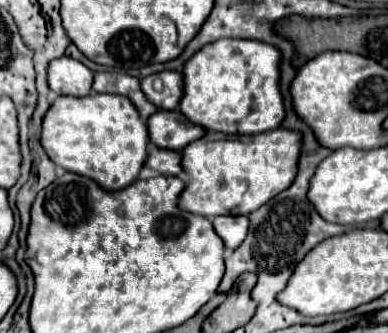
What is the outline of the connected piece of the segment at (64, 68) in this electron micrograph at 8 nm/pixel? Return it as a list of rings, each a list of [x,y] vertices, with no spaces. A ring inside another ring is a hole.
[[[61,57],[61,59],[51,61],[49,71],[47,71],[47,79],[49,79],[49,87],[57,95],[85,97],[91,93],[93,71],[77,59]]]

